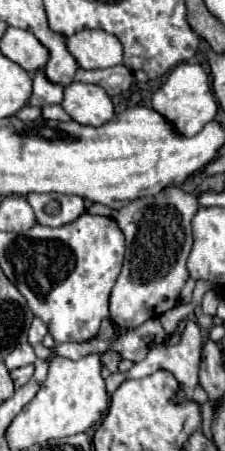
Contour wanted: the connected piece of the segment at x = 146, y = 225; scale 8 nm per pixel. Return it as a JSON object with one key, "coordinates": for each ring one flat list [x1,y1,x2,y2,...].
{"coordinates":[[169,186,161,190,157,196,149,198,139,198,129,202,125,208,119,210,115,222,119,224,121,232,125,234,127,240,127,252,125,252,125,262,123,270,111,290,111,304,109,304,109,314,111,320,119,328,137,328,149,318,159,318,167,310,175,308,179,304,179,294,181,288,185,286,189,274,187,274,187,256,191,252,193,236,191,236,191,218,199,210,197,198,193,194,183,192,177,186]]}

